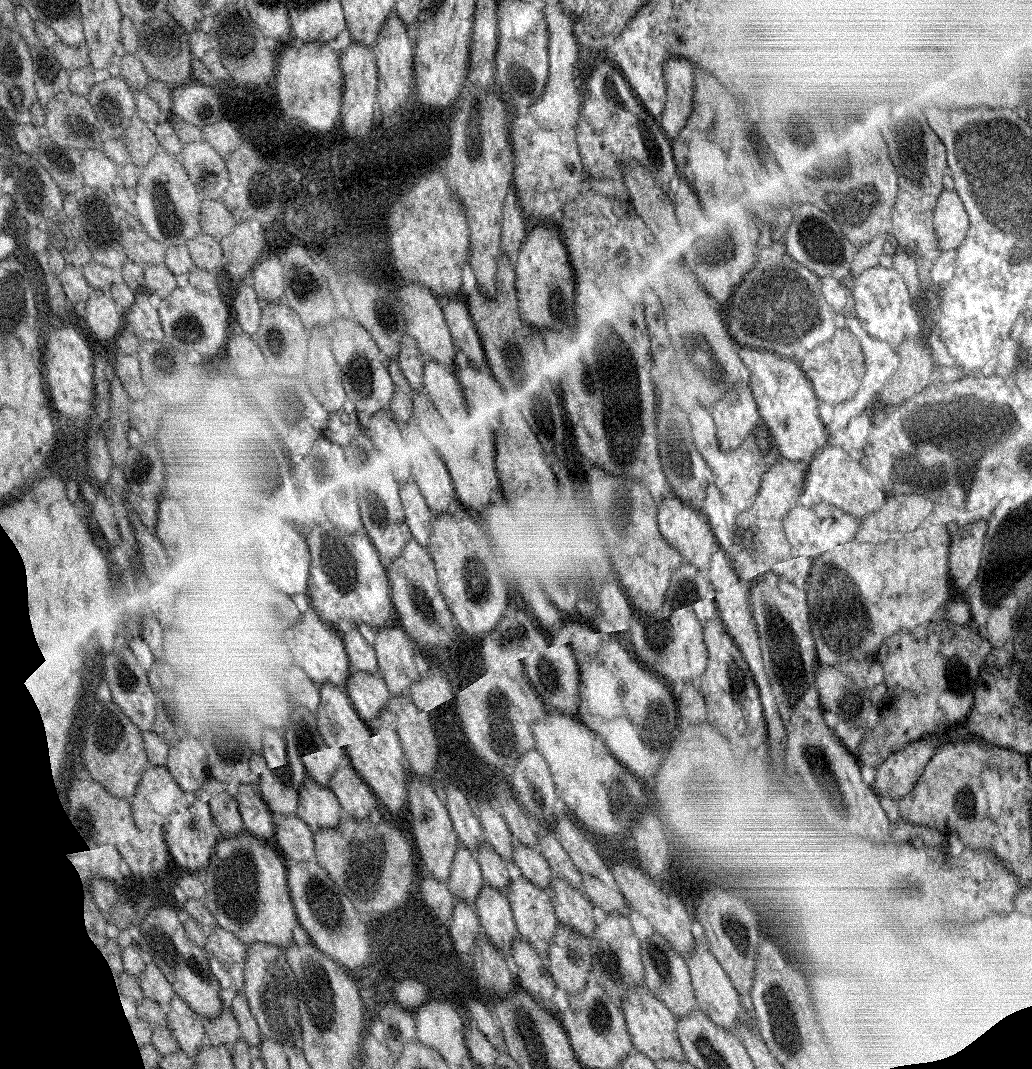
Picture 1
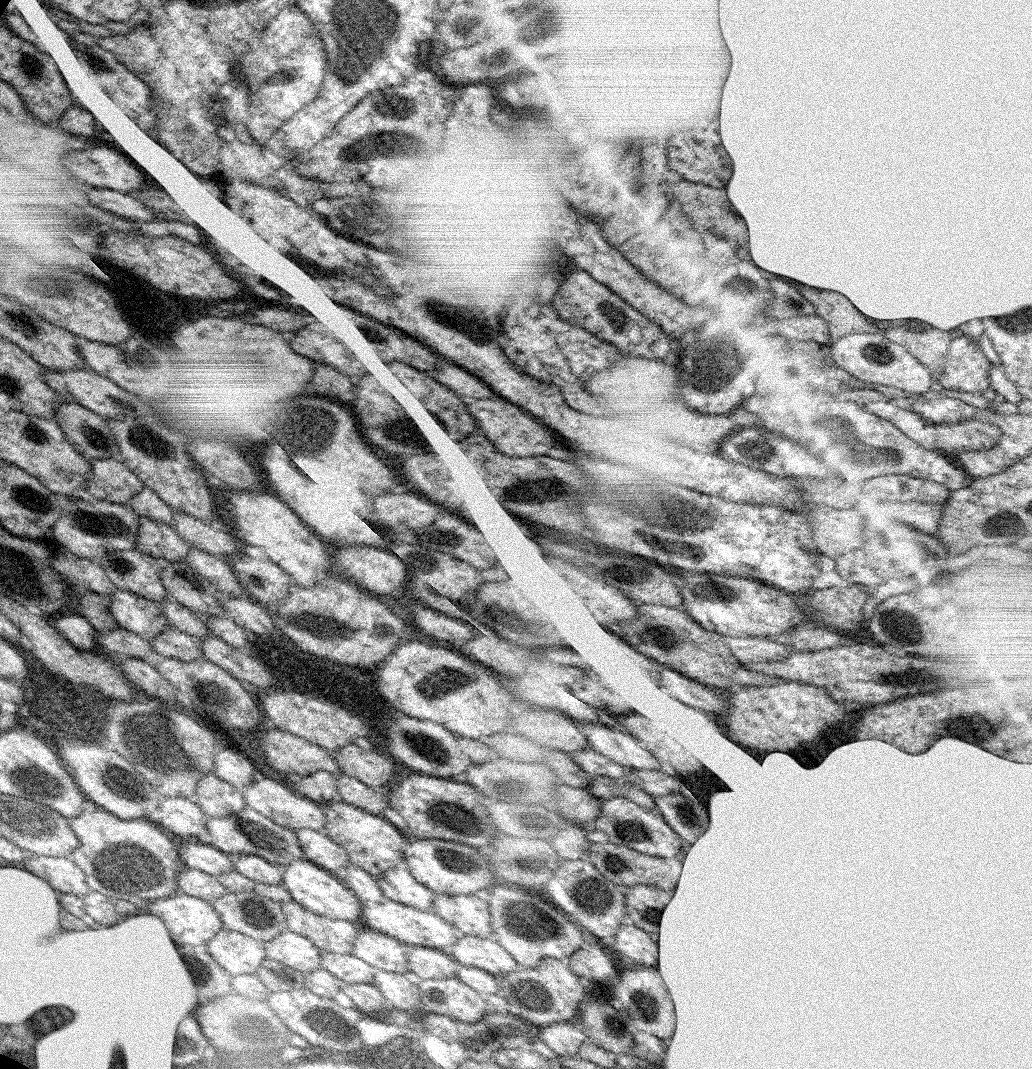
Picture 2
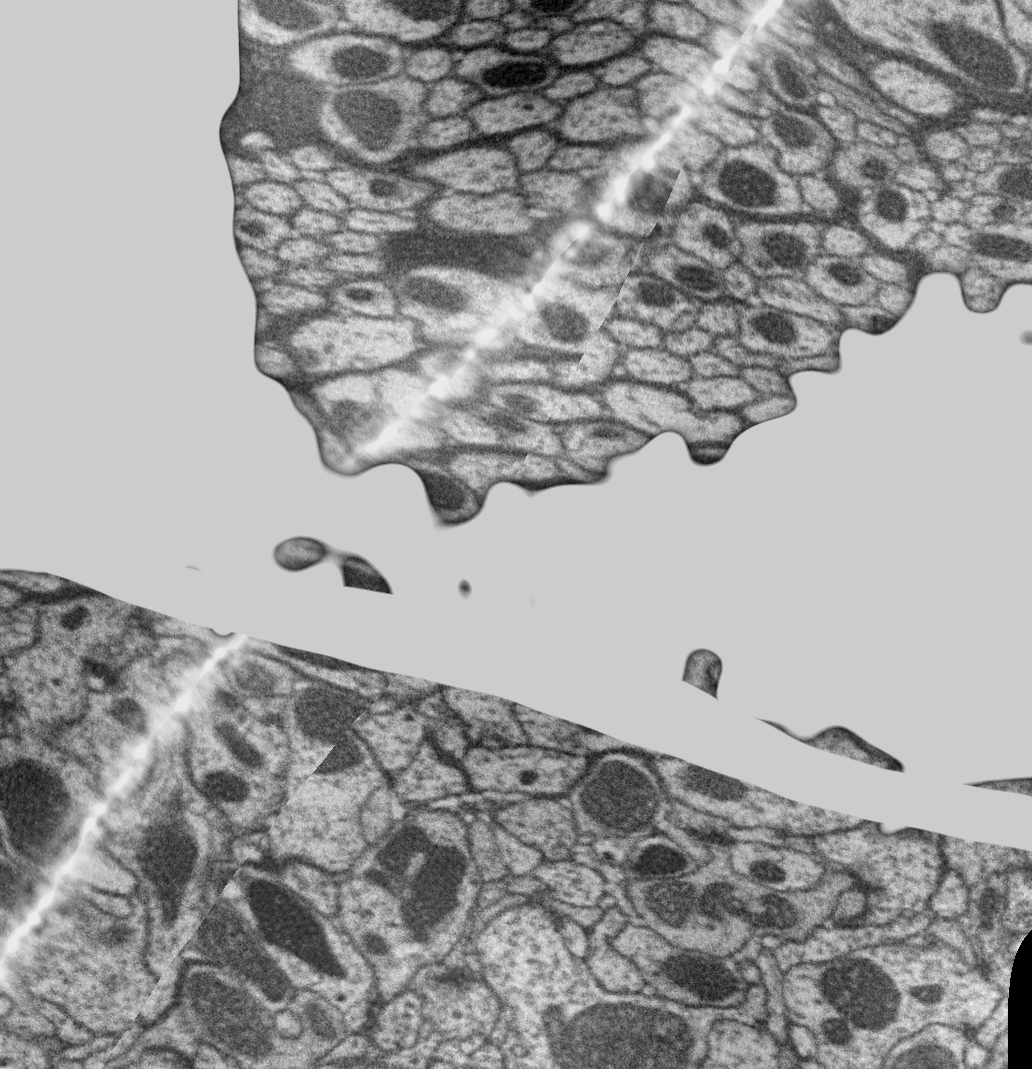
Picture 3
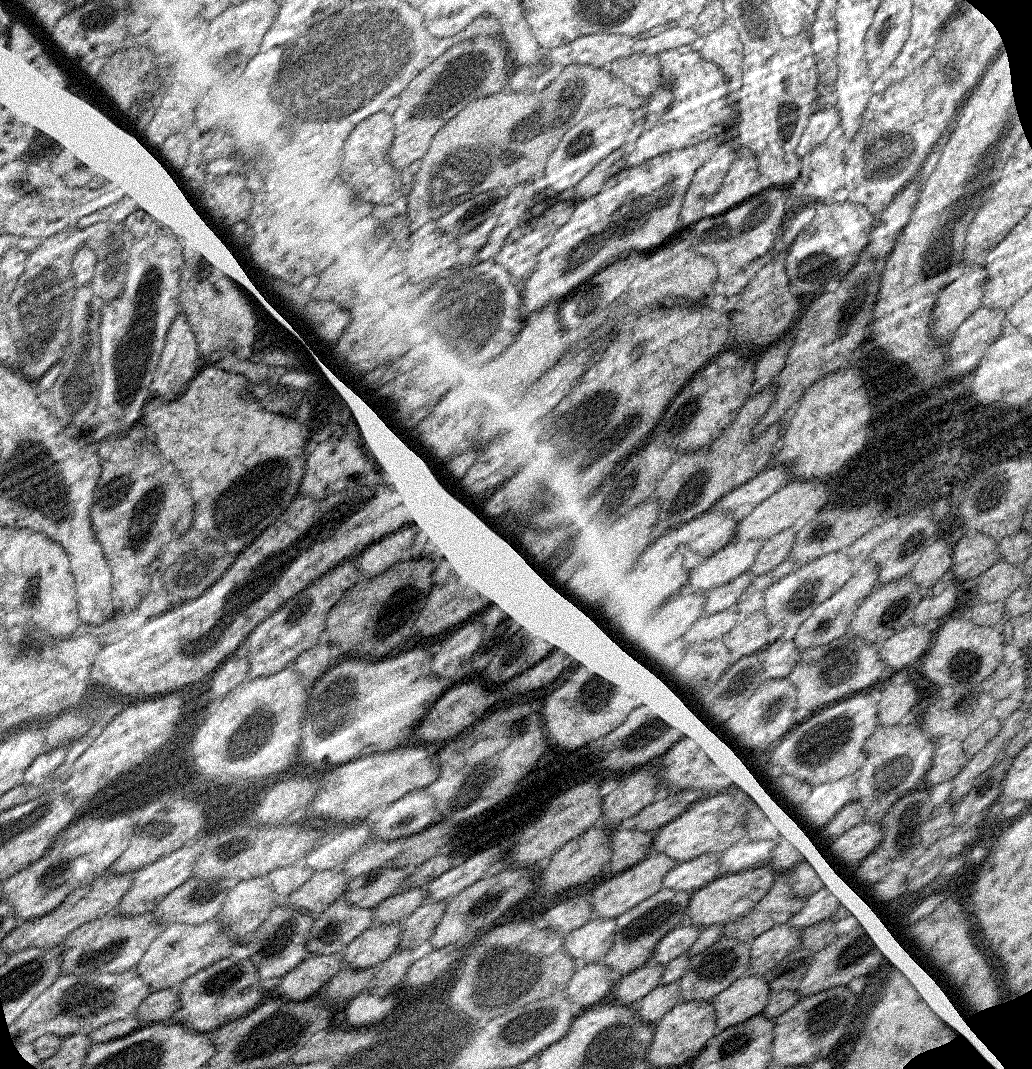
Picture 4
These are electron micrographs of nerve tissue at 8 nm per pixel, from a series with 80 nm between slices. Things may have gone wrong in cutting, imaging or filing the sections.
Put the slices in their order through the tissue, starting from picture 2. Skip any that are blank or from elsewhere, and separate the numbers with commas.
2, 4, 3, 1

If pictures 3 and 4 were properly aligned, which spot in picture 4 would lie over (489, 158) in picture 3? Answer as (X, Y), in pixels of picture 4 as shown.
(582, 869)

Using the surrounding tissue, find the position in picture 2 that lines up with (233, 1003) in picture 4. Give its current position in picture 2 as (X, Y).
(14, 512)

